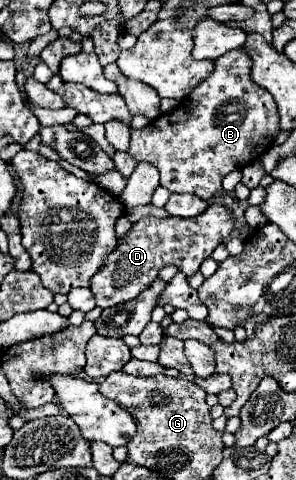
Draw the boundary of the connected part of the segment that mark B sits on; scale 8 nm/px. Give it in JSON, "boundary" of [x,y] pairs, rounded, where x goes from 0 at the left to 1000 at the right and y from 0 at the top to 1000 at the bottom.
{"boundary":[[[824,96],[723,125],[723,150],[689,171],[676,171],[595,229],[561,238],[574,258],[554,258],[547,238],[520,246],[493,267],[446,271],[432,321],[466,338],[493,333],[520,342],[541,358],[541,383],[574,400],[635,400],[662,404],[682,417],[709,417],[716,408],[750,400],[750,371],[797,350],[838,346],[838,338],[872,338],[872,329],[919,304],[932,279],[946,275],[932,213],[905,196],[905,188],[851,171],[845,138],[851,121],[838,117]]]}

